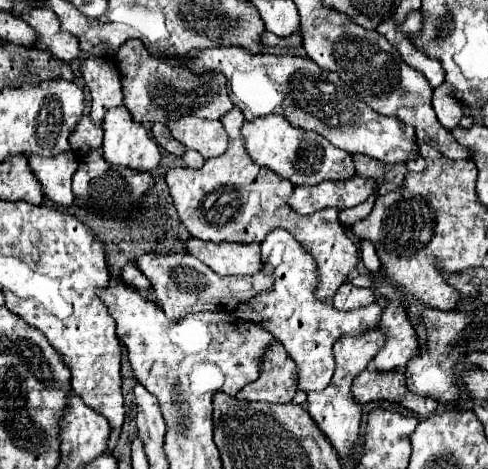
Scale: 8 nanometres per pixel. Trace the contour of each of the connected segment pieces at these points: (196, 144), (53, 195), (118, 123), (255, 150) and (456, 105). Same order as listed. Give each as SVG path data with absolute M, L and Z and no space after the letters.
M184 117L168 123L172 137L186 145L188 149L196 149L202 157L218 157L226 151L228 135L220 121L208 121L200 117Z
M60 153L56 157L40 157L40 155L26 155L30 169L38 177L42 185L44 197L58 205L70 207L74 203L72 195L72 177L78 167L78 159L74 153Z
M124 105L114 107L106 113L104 117L104 159L110 165L122 165L134 171L154 171L160 163L160 149L156 145L156 141L148 135L148 131L140 125L134 123L128 109Z
M266 115L254 121L244 121L240 131L252 161L260 167L272 169L276 175L288 179L296 187L318 185L322 181L344 181L356 173L350 153L336 149L318 133L292 127L282 115Z
M446 83L442 87L434 89L434 111L438 115L440 125L446 127L448 131L452 131L458 125L458 121L462 119L462 115L464 115L462 103L452 97L450 87Z

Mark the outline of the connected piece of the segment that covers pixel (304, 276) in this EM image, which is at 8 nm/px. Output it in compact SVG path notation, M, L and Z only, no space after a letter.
M282 227L272 229L262 241L262 259L264 271L274 273L274 285L268 293L258 295L248 303L240 303L236 315L244 321L256 323L258 327L264 327L286 347L288 355L298 365L298 389L326 389L334 373L332 345L344 335L360 335L376 329L380 323L382 307L378 303L372 303L360 309L340 311L332 307L332 297L316 299L316 287L320 285L318 267L312 255L304 251L304 247L300 247L300 243Z

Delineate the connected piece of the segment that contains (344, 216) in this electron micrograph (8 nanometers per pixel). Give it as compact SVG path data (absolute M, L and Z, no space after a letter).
M372 193L364 203L360 203L358 207L352 207L352 209L344 209L344 211L340 211L340 215L338 215L338 219L340 219L340 223L348 229L350 225L354 225L356 221L360 221L360 219L364 219L370 211L372 211L372 205L374 205L374 201L376 201L376 193Z

